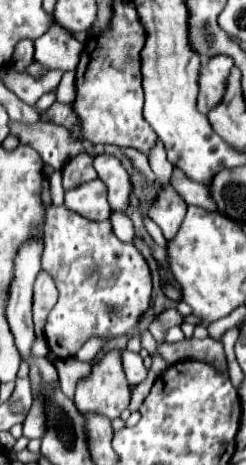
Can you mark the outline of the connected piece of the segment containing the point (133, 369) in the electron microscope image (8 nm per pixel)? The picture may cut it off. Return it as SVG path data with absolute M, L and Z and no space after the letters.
M127 348L121 350L121 364L123 364L123 370L125 370L125 376L131 384L139 384L145 380L147 376L147 368L143 366L143 358Z

